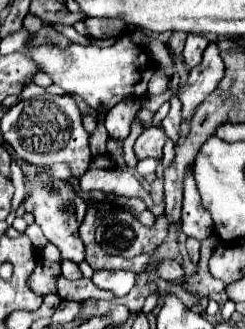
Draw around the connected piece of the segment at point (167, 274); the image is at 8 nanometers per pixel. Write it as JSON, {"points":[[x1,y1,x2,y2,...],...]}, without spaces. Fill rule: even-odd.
{"points":[[162,259,162,261,156,263,154,269,156,269,156,275,158,275,160,279,170,281,170,283,180,281,180,279,184,277,184,269,182,269,174,259]]}

